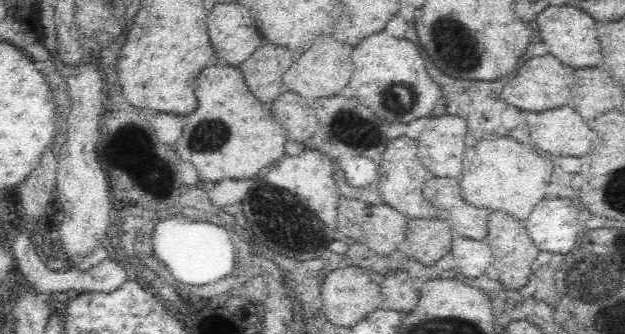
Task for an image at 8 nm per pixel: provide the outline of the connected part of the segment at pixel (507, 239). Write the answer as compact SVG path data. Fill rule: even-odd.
M491 214L487 228L489 228L487 240L489 240L489 245L494 254L492 267L500 276L499 281L511 291L522 291L524 286L528 284L529 276L533 274L533 260L537 258L537 248L533 246L531 238L525 234L523 222L509 218L509 214ZM525 246L529 246L529 254L525 252Z

